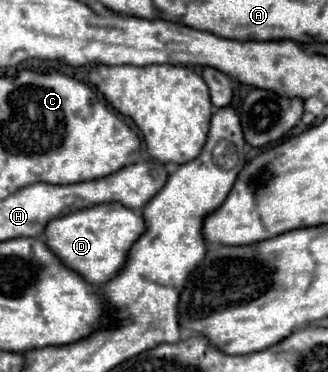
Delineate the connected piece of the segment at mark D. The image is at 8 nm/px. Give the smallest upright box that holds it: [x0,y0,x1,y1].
[44,203,144,285]

